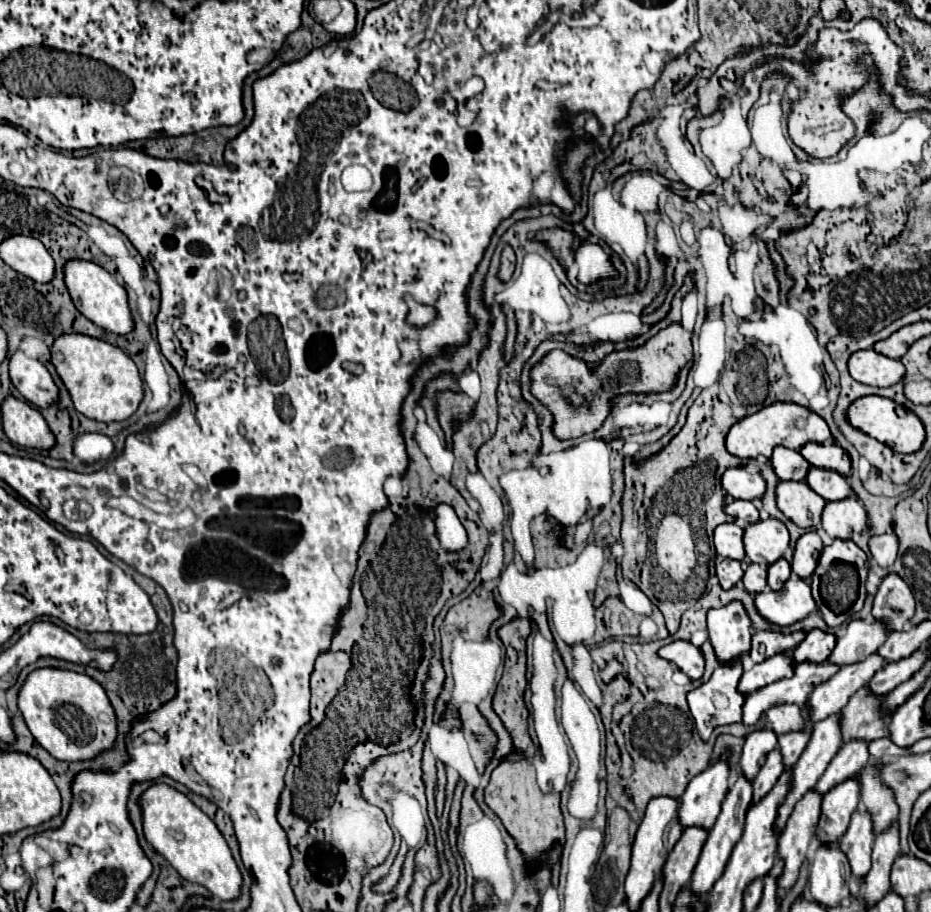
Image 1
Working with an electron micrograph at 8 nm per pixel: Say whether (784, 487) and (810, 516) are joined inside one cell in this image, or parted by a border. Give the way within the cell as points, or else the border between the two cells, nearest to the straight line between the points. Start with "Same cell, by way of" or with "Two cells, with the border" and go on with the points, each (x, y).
Same cell, by way of (813, 506), (812, 515)

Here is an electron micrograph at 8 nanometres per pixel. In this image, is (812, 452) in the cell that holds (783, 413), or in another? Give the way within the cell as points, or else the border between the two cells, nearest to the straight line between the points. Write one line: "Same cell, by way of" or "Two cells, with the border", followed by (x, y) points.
Two cells, with the border (799, 451), (803, 446), (805, 446), (805, 444), (808, 444), (809, 442), (816, 442), (817, 444), (828, 444), (833, 442)

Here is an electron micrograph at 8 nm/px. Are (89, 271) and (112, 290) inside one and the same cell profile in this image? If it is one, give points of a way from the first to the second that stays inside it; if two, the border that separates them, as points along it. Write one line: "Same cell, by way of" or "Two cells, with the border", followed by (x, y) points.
Same cell, by way of (103, 278)

